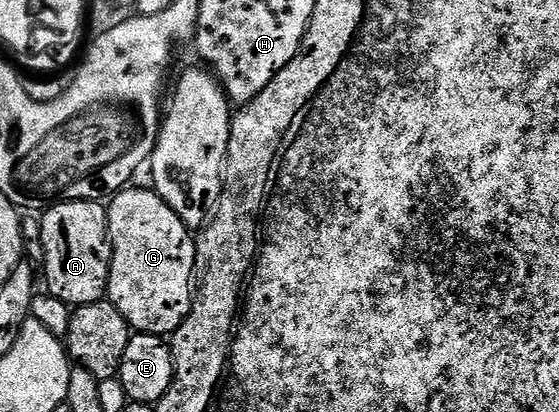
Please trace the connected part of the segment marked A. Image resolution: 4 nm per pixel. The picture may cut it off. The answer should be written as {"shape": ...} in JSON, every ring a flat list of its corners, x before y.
{"shape":[[69,199,53,203,39,216,42,225,44,262,42,275,48,278,47,294,75,309,101,302,108,294,112,242,108,240,108,208,90,199]]}

